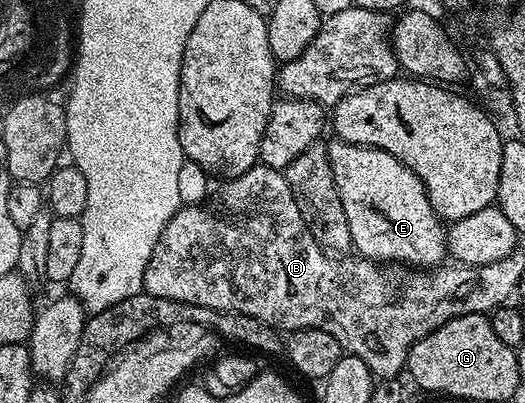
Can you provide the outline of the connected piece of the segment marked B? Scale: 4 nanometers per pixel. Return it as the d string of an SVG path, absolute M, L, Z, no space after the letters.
M259 162L244 174L225 181L221 186L223 188L215 196L213 193L205 202L179 208L178 213L168 222L168 226L164 226L164 234L160 234L156 242L156 250L152 250L152 258L148 258L148 266L144 270L143 292L156 298L175 300L177 304L210 308L214 312L248 314L264 322L269 328L281 330L286 334L299 332L302 328L324 330L324 334L332 334L332 338L336 338L336 342L340 342L342 349L349 355L365 362L375 377L394 378L399 375L398 371L401 373L405 369L406 359L414 343L427 336L432 329L439 328L441 324L449 321L449 318L440 318L440 316L434 318L438 308L442 308L442 304L459 304L462 301L464 286L470 284L470 266L453 266L454 268L435 266L429 270L419 270L413 266L379 266L375 261L365 258L353 258L354 260L335 258L315 242L310 231L304 226L304 218L300 218L300 206L296 206L296 198L292 198L292 190L288 186L285 175L277 168L269 168Z

